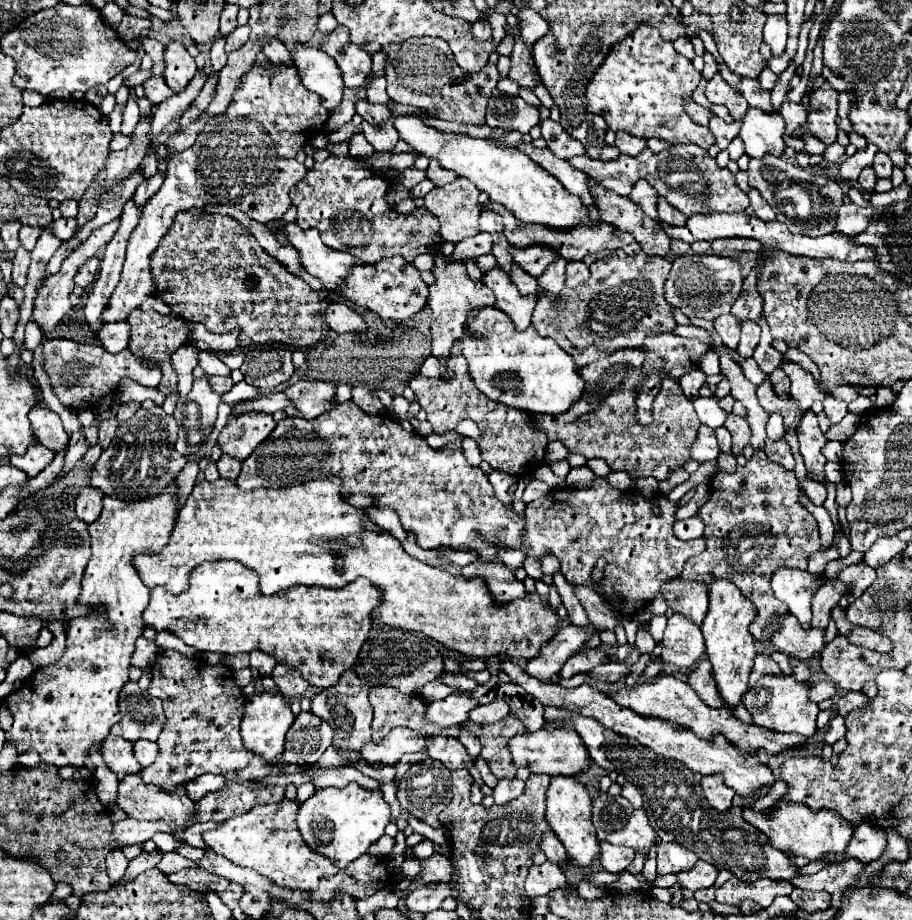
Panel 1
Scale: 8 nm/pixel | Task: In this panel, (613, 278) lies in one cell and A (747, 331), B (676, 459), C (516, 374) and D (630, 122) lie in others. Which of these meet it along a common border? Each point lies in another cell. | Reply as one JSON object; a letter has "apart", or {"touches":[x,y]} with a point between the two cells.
{"A":"apart","B":{"touches":[611,353]},"C":{"touches":[557,344]},"D":"apart"}

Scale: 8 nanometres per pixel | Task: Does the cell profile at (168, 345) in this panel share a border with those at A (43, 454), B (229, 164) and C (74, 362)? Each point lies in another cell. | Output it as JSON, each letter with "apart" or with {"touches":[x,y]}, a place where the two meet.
{"A":"apart","B":{"touches":[130,312]},"C":{"touches":[161,375]}}

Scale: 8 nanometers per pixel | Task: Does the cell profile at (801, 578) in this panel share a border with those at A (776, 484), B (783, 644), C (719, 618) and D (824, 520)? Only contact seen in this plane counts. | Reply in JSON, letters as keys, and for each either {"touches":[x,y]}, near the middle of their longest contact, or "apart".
{"A":{"touches":[772,588]},"B":{"touches":[797,621]},"C":"apart","D":"apart"}

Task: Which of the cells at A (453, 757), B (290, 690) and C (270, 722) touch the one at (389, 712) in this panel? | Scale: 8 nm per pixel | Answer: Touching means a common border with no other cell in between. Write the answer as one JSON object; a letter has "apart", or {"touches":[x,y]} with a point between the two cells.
{"A":{"touches":[442,735]},"B":"apart","C":"apart"}

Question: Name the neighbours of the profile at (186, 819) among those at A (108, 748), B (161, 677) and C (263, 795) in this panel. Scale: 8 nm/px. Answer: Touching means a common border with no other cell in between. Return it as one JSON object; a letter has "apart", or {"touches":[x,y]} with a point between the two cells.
{"A":{"touches":[132,773]},"B":{"touches":[157,787]},"C":{"touches":[196,812]}}

